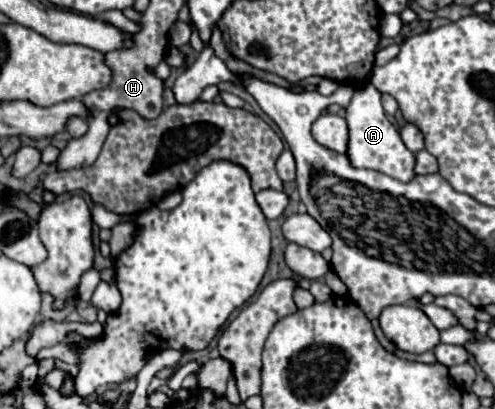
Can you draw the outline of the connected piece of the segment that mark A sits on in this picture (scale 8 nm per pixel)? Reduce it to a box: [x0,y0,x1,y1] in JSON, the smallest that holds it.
[346,84,414,182]

